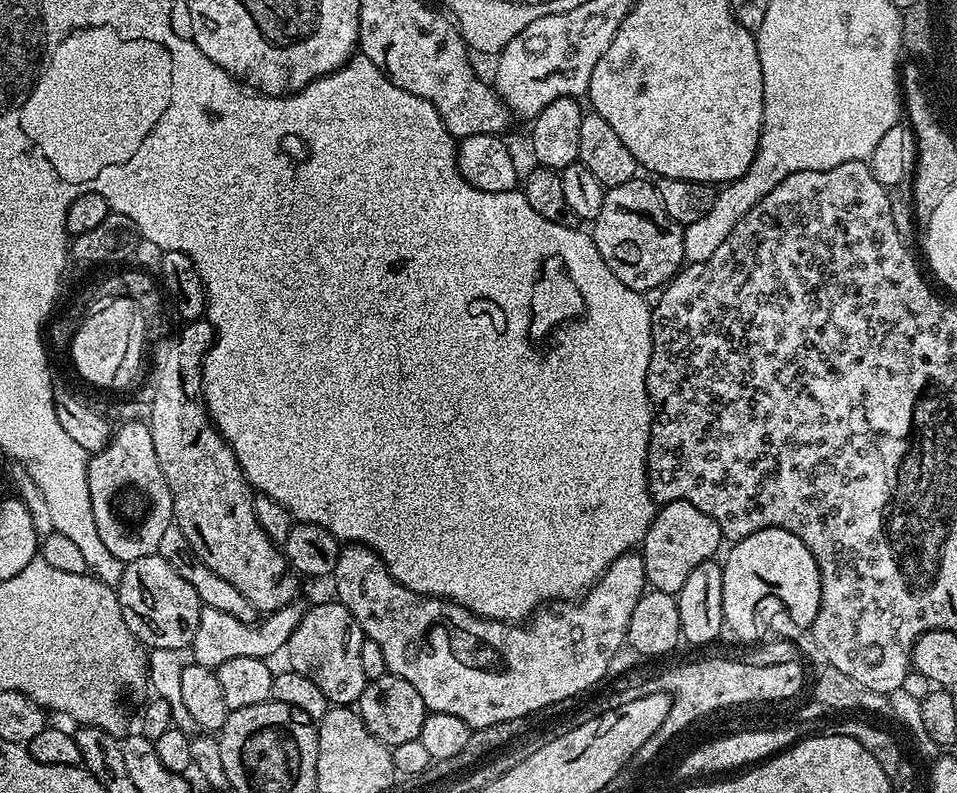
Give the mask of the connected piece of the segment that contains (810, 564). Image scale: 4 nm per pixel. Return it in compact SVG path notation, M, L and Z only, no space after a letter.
M781 528L758 530L731 545L728 557L722 560L722 606L725 625L742 640L758 642L775 635L782 621L791 620L802 627L811 628L820 609L822 586L820 571L810 554L810 550L797 536Z

